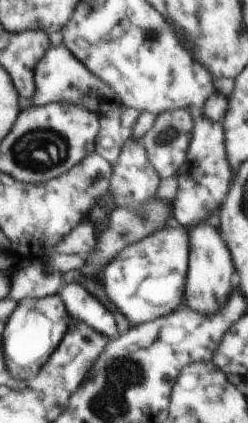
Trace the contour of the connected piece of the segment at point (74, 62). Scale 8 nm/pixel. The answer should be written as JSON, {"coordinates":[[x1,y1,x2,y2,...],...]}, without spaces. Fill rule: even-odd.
{"coordinates":[[52,46,46,51,46,55,36,64,34,79,34,95,30,99,23,99,23,105,26,108,52,103,74,103,100,116,119,116,124,108,114,90,90,73,88,68,76,59,76,56,66,46]]}

